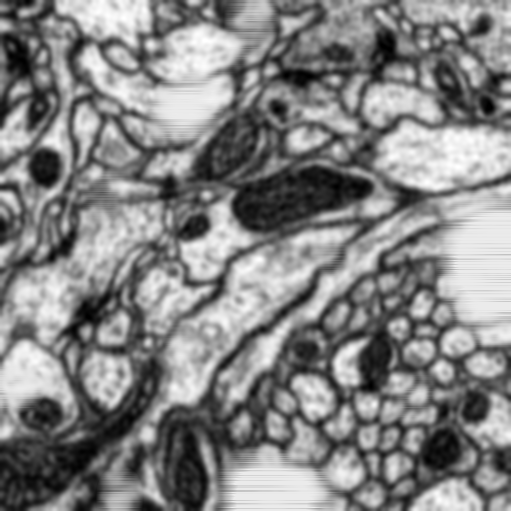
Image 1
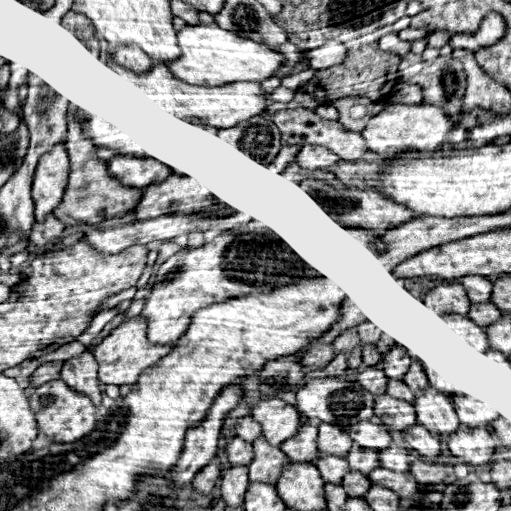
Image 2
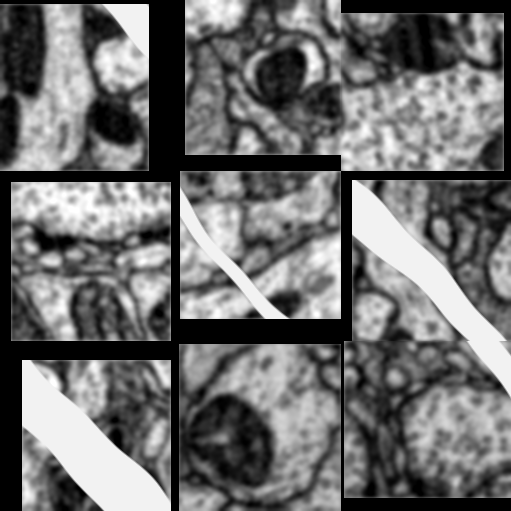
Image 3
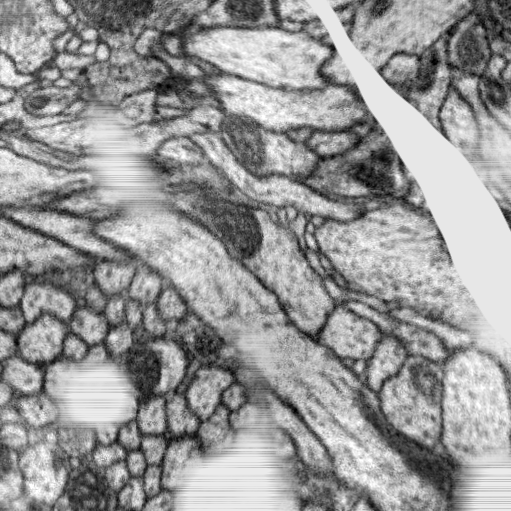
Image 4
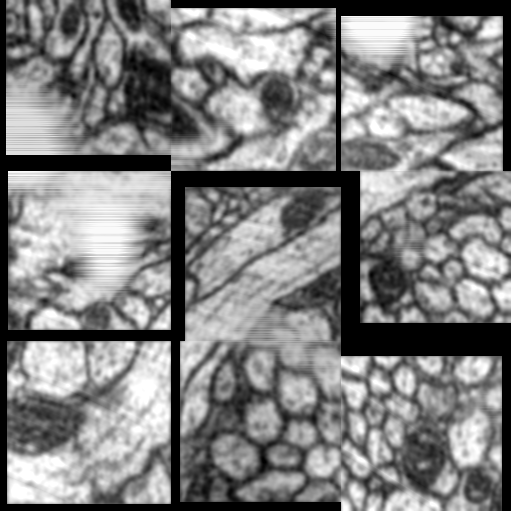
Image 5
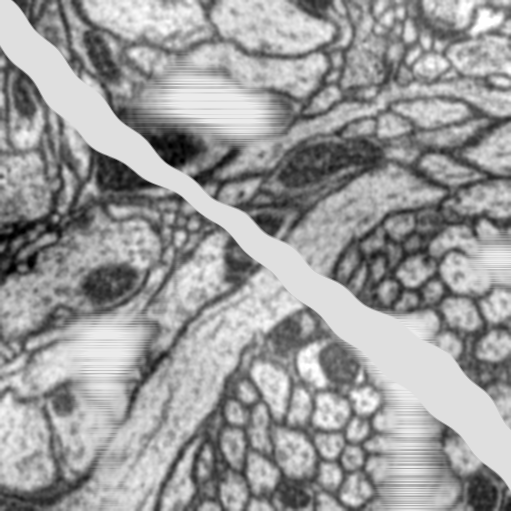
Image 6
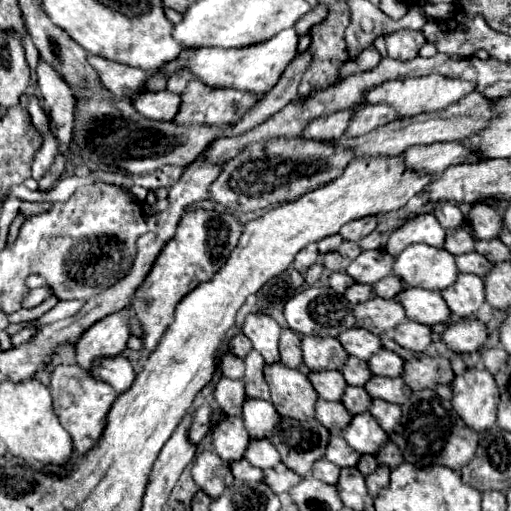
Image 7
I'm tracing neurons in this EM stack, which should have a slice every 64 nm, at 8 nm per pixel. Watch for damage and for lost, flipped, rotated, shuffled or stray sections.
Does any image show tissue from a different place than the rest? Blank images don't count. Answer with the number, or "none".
3

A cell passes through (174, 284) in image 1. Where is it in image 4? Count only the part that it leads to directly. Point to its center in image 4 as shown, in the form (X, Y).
(353, 339)

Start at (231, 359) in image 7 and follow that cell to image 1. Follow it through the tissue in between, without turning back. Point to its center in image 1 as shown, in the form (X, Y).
(277, 427)

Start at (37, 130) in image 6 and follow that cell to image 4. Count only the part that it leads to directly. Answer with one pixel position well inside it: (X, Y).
(503, 106)

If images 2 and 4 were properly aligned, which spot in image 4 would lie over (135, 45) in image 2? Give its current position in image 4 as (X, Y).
(401, 48)

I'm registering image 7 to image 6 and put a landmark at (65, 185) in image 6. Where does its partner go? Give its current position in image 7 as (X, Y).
(42, 148)

